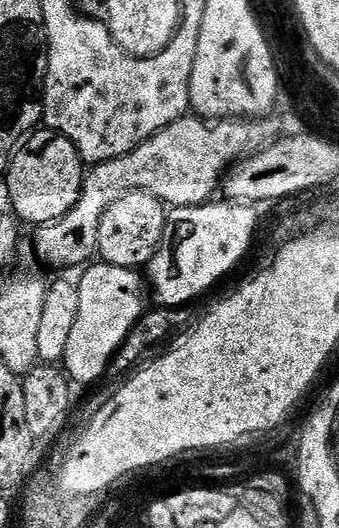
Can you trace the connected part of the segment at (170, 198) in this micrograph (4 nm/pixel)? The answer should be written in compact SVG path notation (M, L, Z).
M184 116L133 148L133 152L94 163L86 171L75 207L57 220L34 227L36 256L47 266L86 267L99 248L97 232L101 216L105 216L109 204L117 204L117 200L131 190L149 192L171 208L210 203L211 193L220 189L227 171L247 155L263 149L265 139L258 124L255 120L204 120L199 116Z

